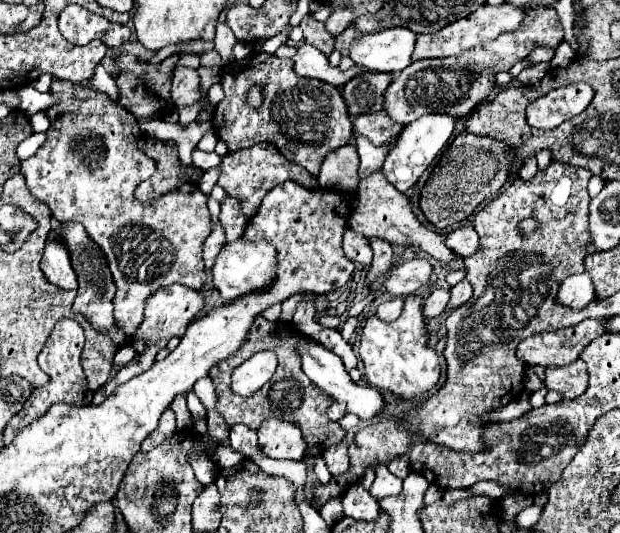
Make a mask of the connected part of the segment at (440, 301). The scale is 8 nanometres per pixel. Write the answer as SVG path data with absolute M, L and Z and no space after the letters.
M435 289L429 299L425 301L425 307L423 307L423 313L427 319L433 319L433 317L439 317L447 303L449 303L449 297L451 297L451 291L449 289Z

